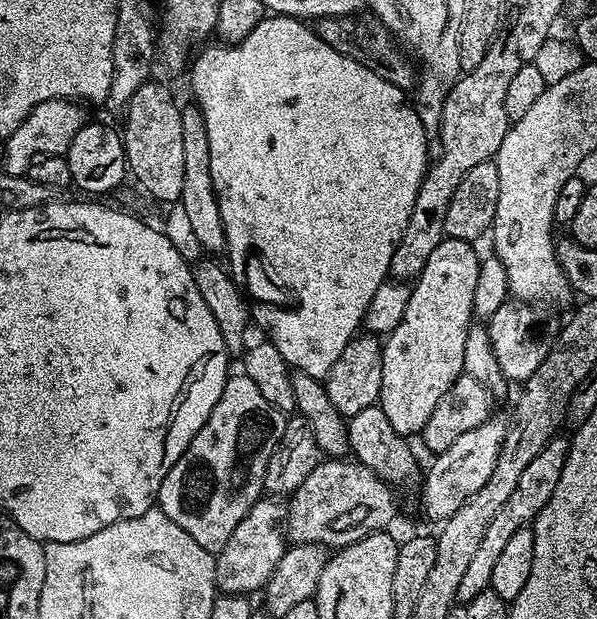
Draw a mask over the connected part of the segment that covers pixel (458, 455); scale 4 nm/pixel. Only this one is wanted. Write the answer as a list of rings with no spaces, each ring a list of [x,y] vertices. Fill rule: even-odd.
[[[499,413],[492,414],[477,429],[469,429],[469,433],[457,437],[449,449],[438,452],[423,483],[421,505],[424,513],[437,521],[447,520],[455,515],[461,505],[467,503],[469,497],[477,493],[481,486],[489,481],[494,466],[497,465],[497,453],[501,453],[501,445],[507,436],[509,419]]]

